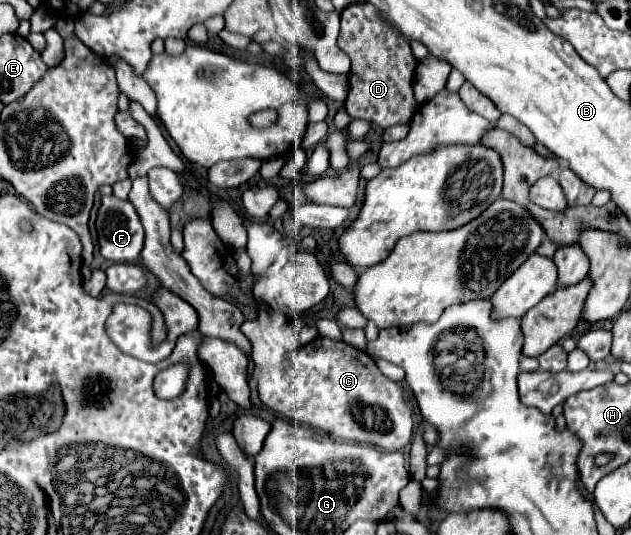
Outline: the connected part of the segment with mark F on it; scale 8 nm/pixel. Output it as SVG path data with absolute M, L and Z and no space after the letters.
M105 195L97 215L97 235L101 255L109 261L137 261L143 249L143 225L129 201Z

